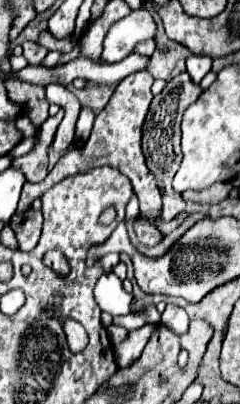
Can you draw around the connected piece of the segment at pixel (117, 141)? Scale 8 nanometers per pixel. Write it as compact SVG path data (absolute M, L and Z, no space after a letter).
M137 71L137 73L131 73L127 75L115 89L113 97L109 99L109 103L105 105L105 109L95 117L95 125L93 125L93 131L91 131L91 137L89 141L83 145L83 147L75 147L75 149L69 149L59 161L57 165L47 173L47 177L39 183L25 183L23 185L23 191L21 191L21 199L19 199L19 207L17 207L17 213L25 213L31 209L31 203L35 199L39 199L45 191L49 191L53 185L57 185L61 179L69 177L69 175L77 175L77 173L85 173L89 169L97 169L101 165L109 165L109 167L115 167L119 169L121 173L125 173L129 177L129 181L133 183L133 189L135 189L135 195L139 199L139 205L141 205L141 219L145 221L135 221L133 227L135 227L135 233L139 237L141 243L147 243L147 245L157 245L161 241L161 233L151 227L151 225L157 225L157 217L161 213L161 193L157 189L157 183L155 183L155 177L149 173L147 165L145 165L145 157L141 153L141 127L143 127L143 121L145 121L145 115L147 115L147 109L149 109L149 103L153 99L153 93L151 93L151 85L153 85L153 75L149 71Z

